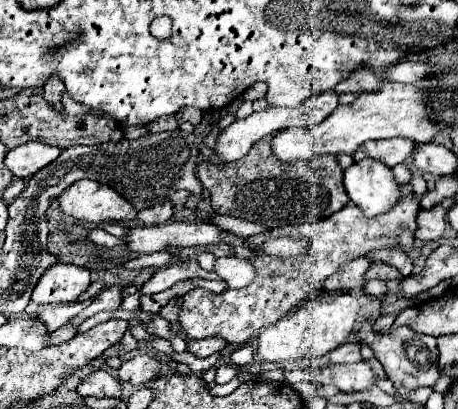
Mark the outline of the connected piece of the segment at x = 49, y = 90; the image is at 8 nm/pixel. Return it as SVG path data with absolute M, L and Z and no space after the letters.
M52 75L52 77L46 81L46 85L44 85L44 97L46 97L46 101L50 101L54 107L62 107L62 103L60 103L62 91L64 91L64 83L62 83L60 79L56 79L54 75Z

